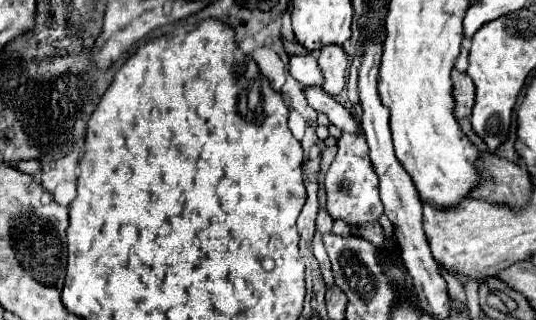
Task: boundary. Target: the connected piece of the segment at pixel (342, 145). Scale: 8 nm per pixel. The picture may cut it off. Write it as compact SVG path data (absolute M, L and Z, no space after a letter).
M341 133L337 143L337 157L331 163L325 175L327 187L327 209L333 219L343 219L349 225L361 225L369 221L377 221L383 215L383 203L379 199L377 175L371 167L371 159L367 159L367 143L363 133Z

